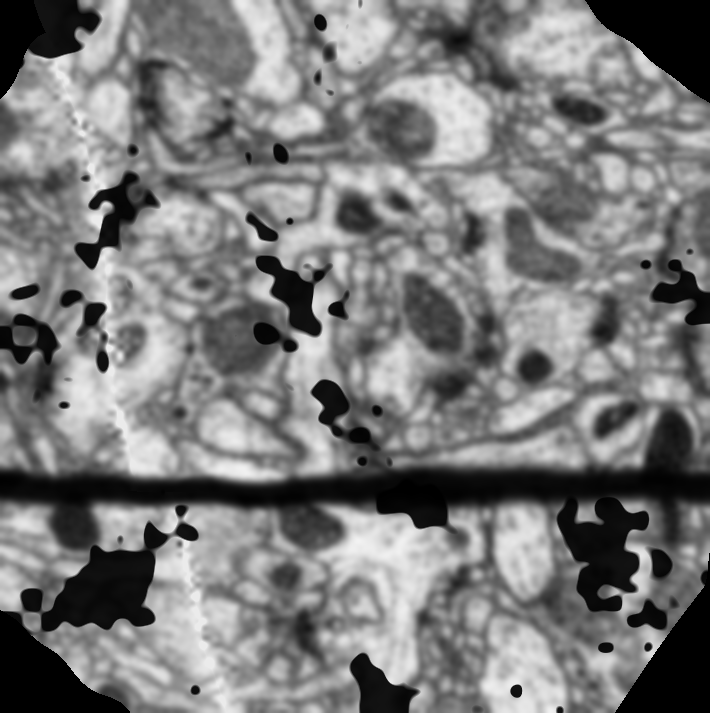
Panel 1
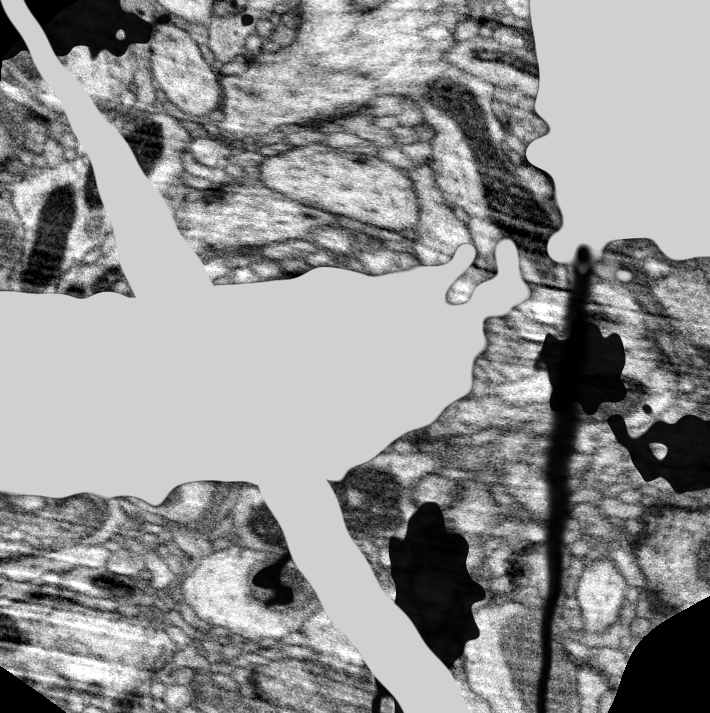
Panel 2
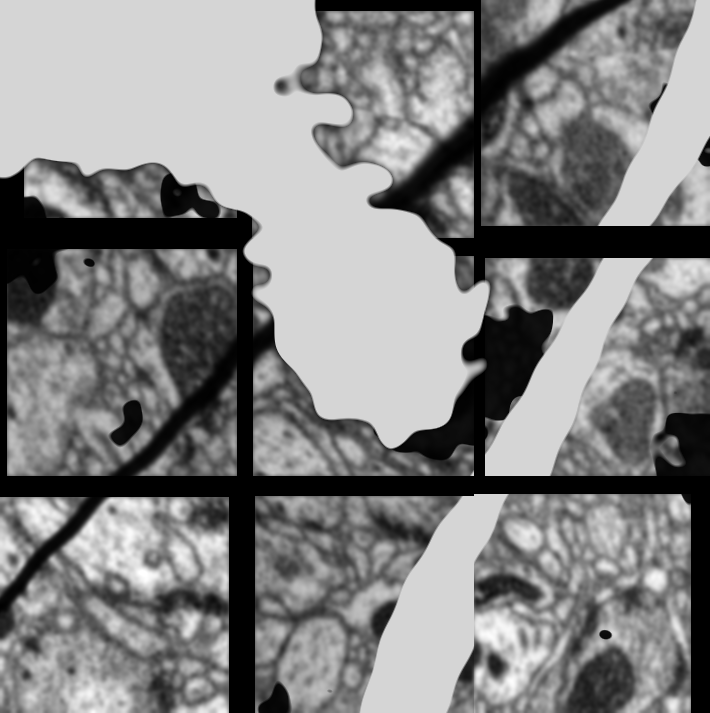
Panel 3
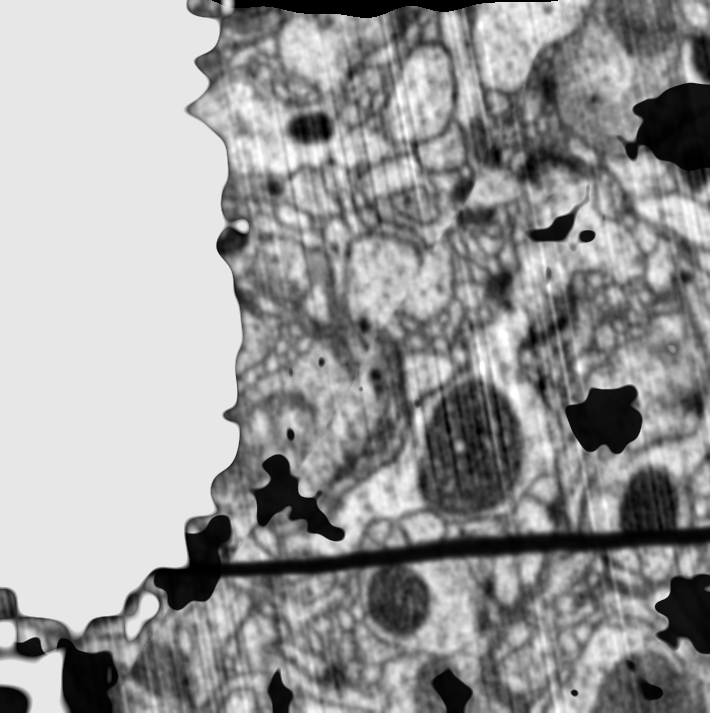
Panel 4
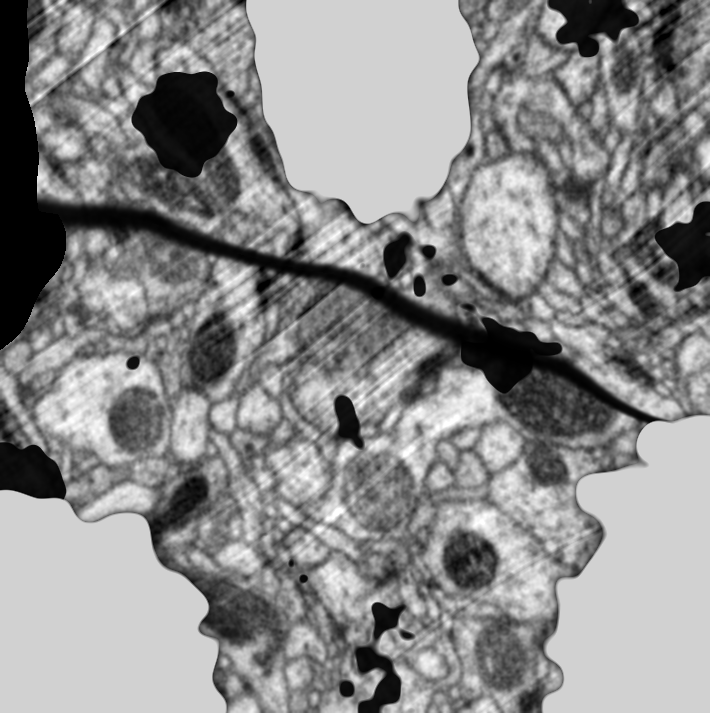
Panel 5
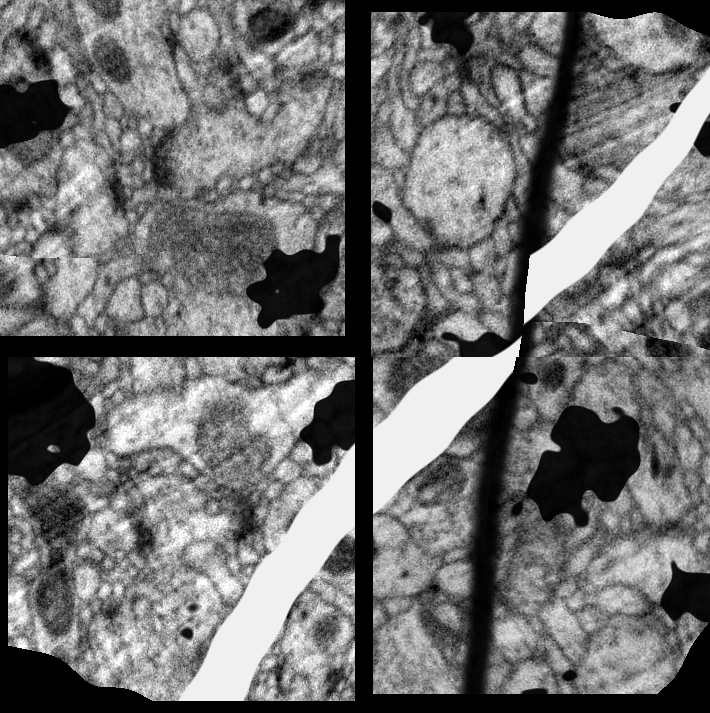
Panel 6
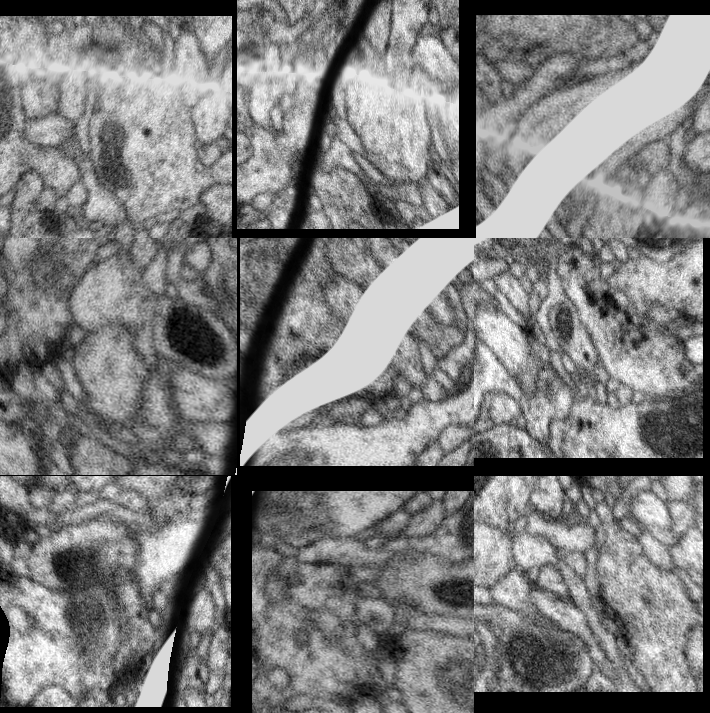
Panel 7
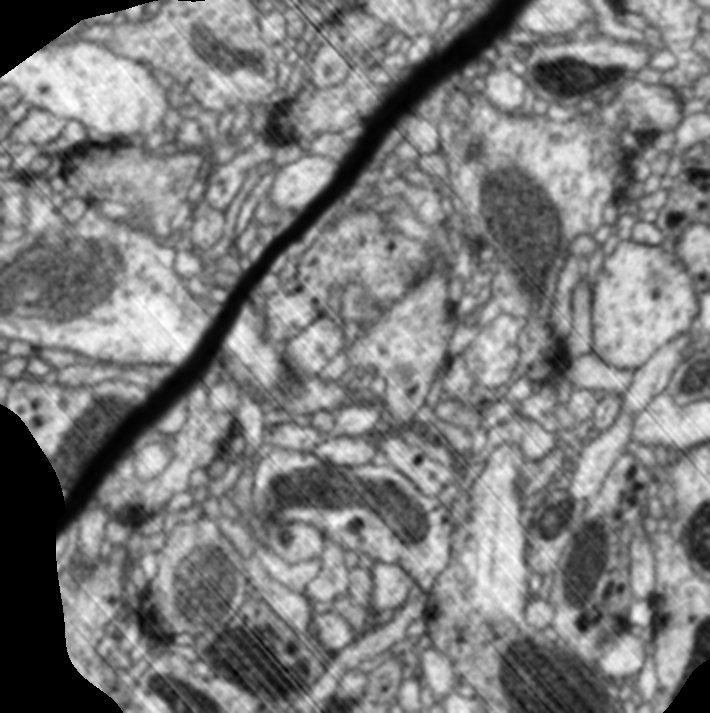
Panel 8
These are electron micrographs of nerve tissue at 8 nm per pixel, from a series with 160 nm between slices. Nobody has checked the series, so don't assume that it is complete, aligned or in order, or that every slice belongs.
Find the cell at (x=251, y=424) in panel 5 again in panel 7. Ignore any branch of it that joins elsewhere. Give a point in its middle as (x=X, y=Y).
(x=208, y=401)

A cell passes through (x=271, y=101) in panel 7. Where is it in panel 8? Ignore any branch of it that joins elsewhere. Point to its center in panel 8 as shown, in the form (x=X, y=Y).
(x=505, y=92)

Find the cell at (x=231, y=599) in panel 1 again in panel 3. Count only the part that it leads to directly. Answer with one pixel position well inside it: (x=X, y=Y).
(x=37, y=516)

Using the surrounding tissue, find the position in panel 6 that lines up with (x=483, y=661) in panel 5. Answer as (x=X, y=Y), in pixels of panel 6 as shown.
(x=316, y=635)

